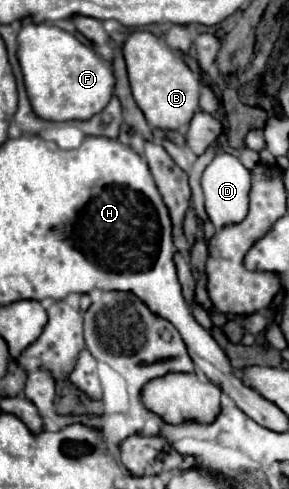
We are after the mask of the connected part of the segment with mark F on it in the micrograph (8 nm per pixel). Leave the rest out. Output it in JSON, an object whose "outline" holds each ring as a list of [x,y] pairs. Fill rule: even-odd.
{"outline":[[[31,16],[23,18],[17,36],[19,64],[25,78],[27,96],[31,106],[43,120],[87,120],[95,112],[101,112],[115,92],[113,70],[71,32],[57,26],[37,24]]]}

